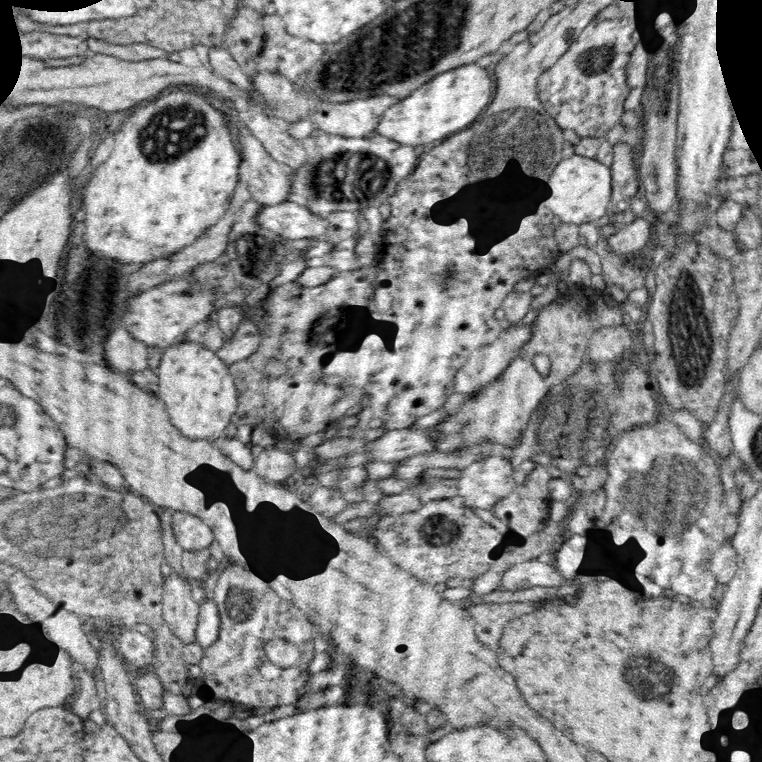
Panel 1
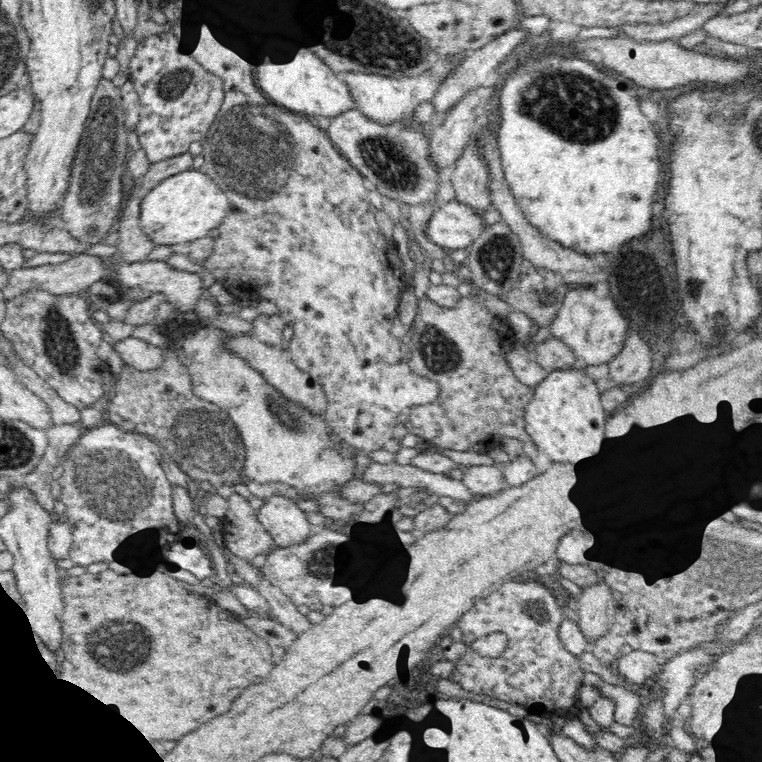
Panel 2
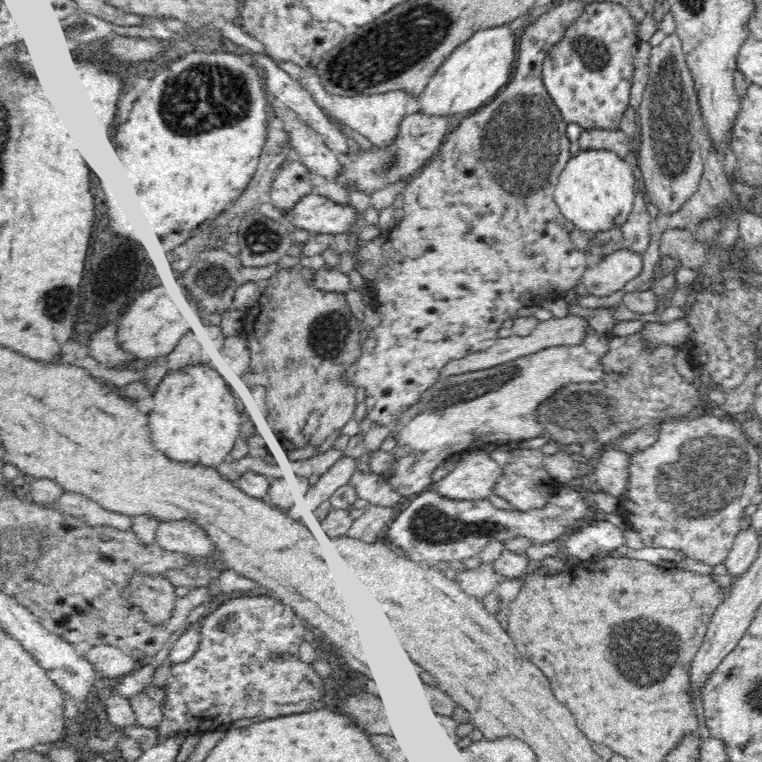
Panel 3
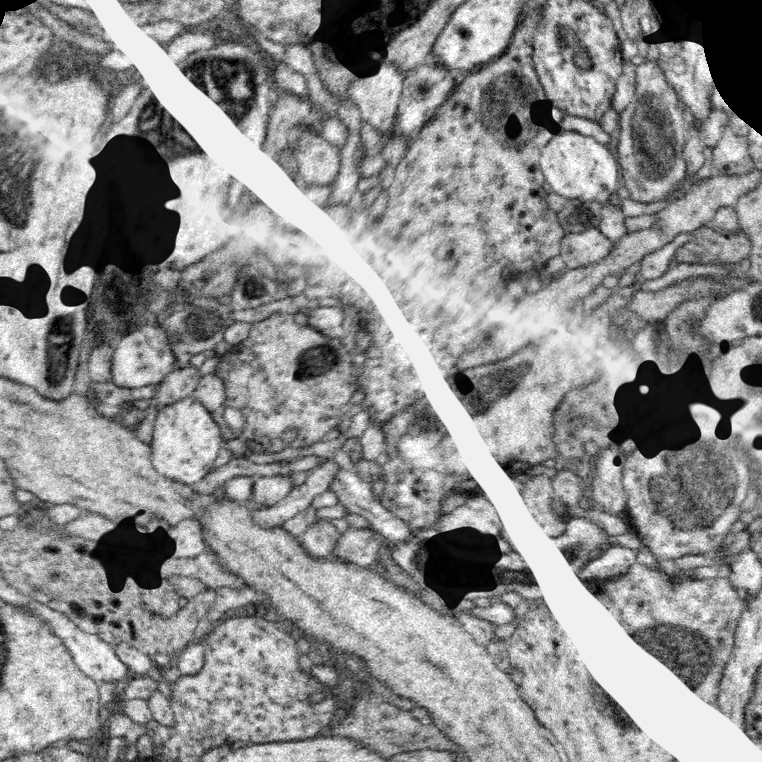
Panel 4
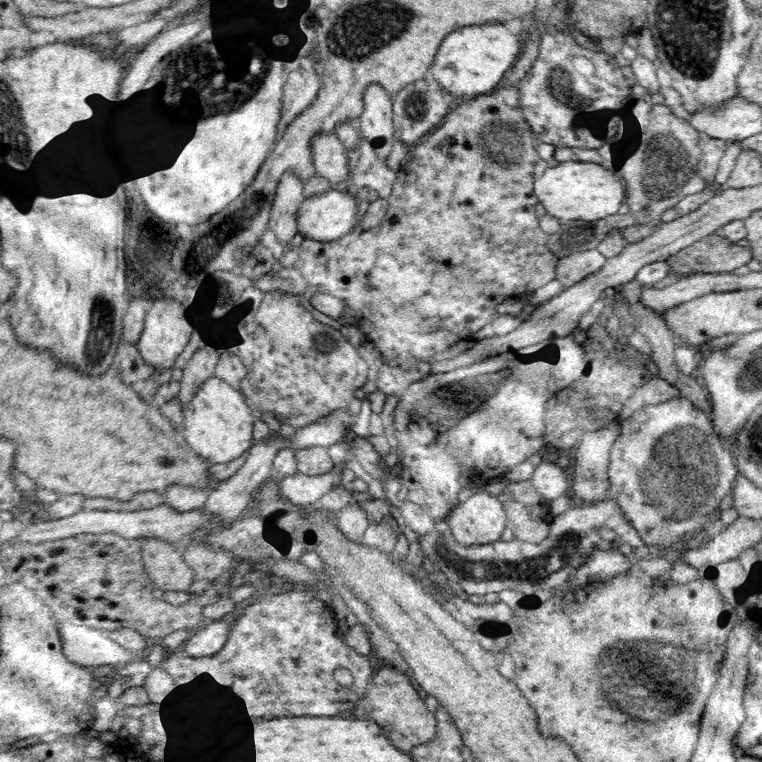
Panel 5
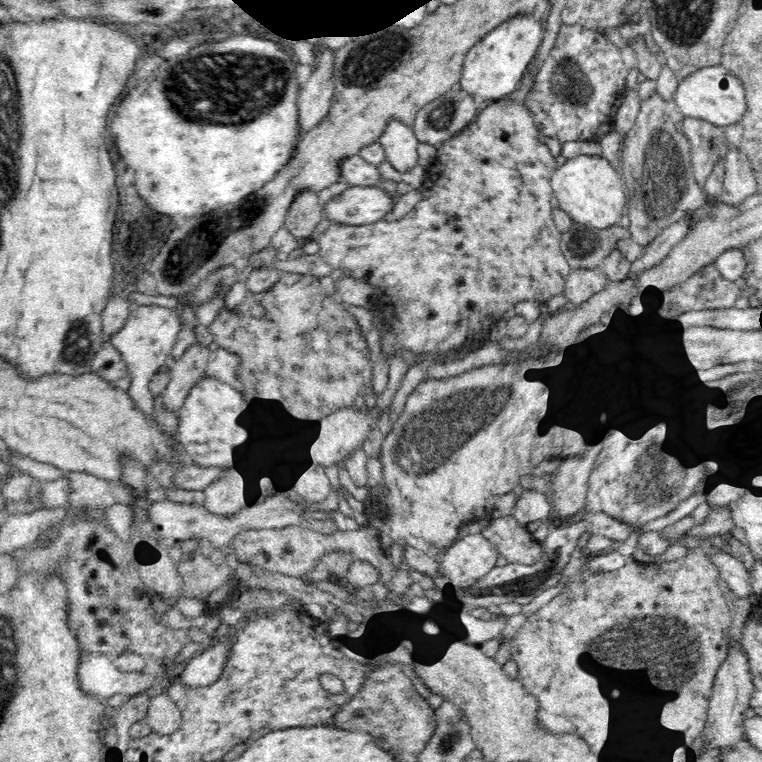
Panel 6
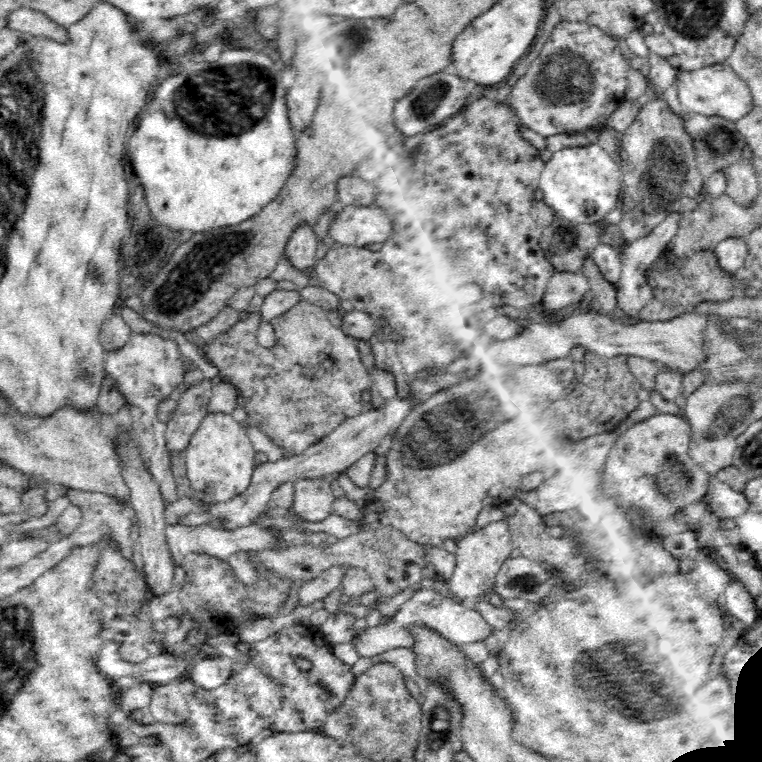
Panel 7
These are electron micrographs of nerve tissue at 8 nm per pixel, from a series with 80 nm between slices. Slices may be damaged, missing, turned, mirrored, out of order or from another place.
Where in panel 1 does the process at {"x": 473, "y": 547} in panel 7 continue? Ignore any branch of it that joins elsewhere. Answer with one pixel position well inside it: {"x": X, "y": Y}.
{"x": 491, "y": 479}

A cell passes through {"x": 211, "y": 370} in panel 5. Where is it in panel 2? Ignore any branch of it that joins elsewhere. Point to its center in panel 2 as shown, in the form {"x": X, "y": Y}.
{"x": 549, "y": 354}

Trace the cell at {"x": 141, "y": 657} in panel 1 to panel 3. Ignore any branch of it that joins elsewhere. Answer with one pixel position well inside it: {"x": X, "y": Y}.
{"x": 113, "y": 662}

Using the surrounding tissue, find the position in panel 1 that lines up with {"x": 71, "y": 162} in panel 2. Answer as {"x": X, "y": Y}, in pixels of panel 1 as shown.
{"x": 686, "y": 114}

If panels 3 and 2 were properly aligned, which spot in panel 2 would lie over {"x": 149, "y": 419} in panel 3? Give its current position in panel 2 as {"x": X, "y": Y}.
{"x": 600, "y": 432}

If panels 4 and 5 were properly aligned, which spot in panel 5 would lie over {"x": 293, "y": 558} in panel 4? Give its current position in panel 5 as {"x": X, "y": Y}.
{"x": 333, "y": 526}

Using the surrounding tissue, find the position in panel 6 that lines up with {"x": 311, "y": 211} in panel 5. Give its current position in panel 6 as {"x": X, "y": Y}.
{"x": 331, "y": 203}

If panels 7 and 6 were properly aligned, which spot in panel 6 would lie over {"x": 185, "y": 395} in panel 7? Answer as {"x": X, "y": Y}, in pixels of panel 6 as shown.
{"x": 181, "y": 369}

